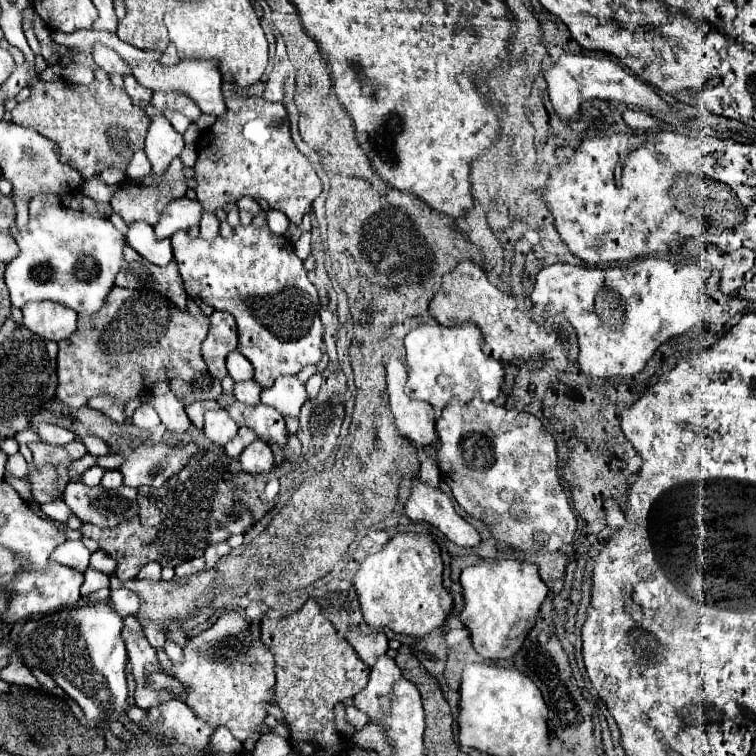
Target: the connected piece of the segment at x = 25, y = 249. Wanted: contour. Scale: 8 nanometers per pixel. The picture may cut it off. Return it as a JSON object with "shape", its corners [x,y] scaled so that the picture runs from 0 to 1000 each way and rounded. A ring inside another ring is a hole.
{"shape":[[[114,259],[108,261],[108,282],[101,282],[98,276],[82,271],[63,271],[50,284],[40,287],[37,298],[26,303],[21,313],[26,335],[8,351],[5,372],[11,377],[16,403],[32,406],[37,398],[71,398],[98,409],[101,414],[127,414],[151,380],[151,366],[161,353],[164,311],[140,288],[143,287],[131,286],[128,269]]]}

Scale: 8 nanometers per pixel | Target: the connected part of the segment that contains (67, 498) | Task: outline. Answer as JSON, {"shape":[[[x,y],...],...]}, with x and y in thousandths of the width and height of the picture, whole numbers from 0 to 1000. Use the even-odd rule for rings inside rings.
{"shape":[[[93,636],[85,649],[85,665],[108,692],[122,692],[130,697],[153,697],[156,692],[183,681],[180,647],[156,644],[116,644],[108,636]]]}

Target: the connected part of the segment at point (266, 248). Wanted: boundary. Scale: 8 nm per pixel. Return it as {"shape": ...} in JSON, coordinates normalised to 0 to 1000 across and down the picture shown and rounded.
{"shape":[[[312,298],[310,303],[310,311],[296,316],[296,313],[283,313],[283,316],[267,316],[267,313],[259,313],[254,316],[246,306],[235,306],[228,316],[228,332],[230,332],[230,345],[235,348],[235,356],[238,356],[238,364],[243,369],[243,382],[246,388],[254,393],[254,396],[265,396],[267,401],[283,406],[286,411],[299,411],[304,414],[310,422],[312,422],[312,430],[315,430],[315,464],[331,475],[331,480],[336,483],[336,504],[344,509],[344,512],[357,512],[370,496],[394,496],[405,483],[410,480],[421,480],[426,475],[426,427],[423,427],[423,398],[421,398],[421,388],[418,388],[418,380],[407,372],[405,366],[405,356],[402,356],[402,348],[392,340],[389,335],[389,327],[386,321],[378,316],[378,313],[370,313],[370,311],[362,311],[354,298],[349,300],[339,300],[339,298]]]}

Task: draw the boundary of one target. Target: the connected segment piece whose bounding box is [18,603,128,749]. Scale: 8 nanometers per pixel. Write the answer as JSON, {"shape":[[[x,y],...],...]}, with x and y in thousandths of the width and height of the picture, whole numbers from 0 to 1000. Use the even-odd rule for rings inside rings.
{"shape":[[[124,798],[114,803],[98,803],[98,806],[85,806],[74,808],[66,813],[58,813],[53,819],[42,819],[32,824],[26,840],[24,840],[24,861],[26,869],[56,888],[63,888],[63,893],[82,909],[114,943],[119,954],[135,962],[140,972],[140,988],[143,991],[161,991],[164,983],[146,967],[140,964],[132,954],[153,954],[159,946],[167,943],[167,856],[159,843],[161,835],[161,816],[143,800],[143,798]]]}

